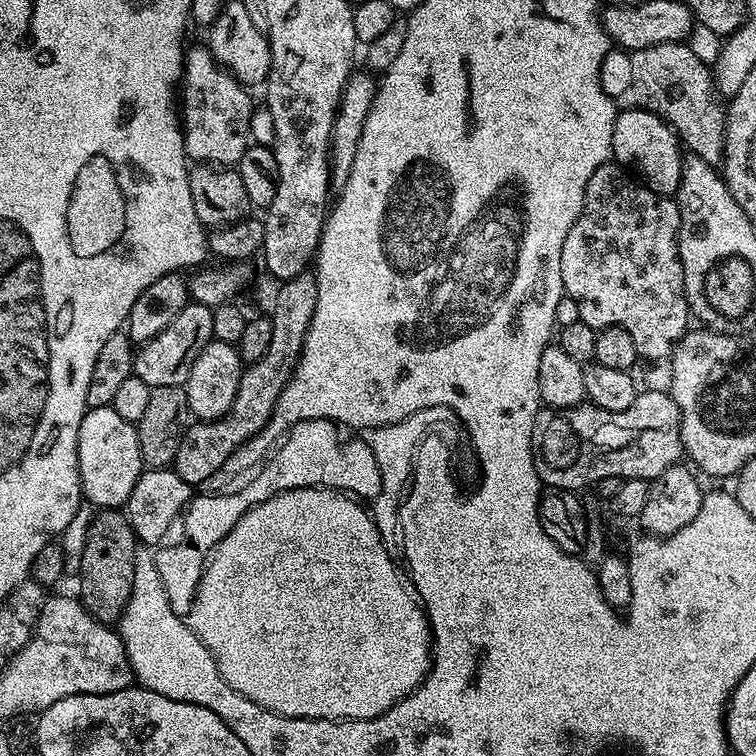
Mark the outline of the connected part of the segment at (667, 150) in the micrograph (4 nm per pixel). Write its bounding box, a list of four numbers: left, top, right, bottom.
[611,108,684,197]

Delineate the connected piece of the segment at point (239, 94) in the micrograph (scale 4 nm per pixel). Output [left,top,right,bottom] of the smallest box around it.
[178,47,252,166]

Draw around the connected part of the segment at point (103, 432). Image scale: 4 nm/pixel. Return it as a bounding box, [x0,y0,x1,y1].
[78,406,145,510]

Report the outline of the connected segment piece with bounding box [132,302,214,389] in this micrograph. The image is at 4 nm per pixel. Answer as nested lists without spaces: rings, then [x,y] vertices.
[[[189,302],[187,306],[152,340],[147,340],[145,344],[136,348],[136,361],[132,371],[146,386],[152,389],[158,386],[183,386],[188,381],[190,366],[194,366],[194,358],[202,354],[202,350],[212,339],[214,330],[214,318],[212,309]]]

